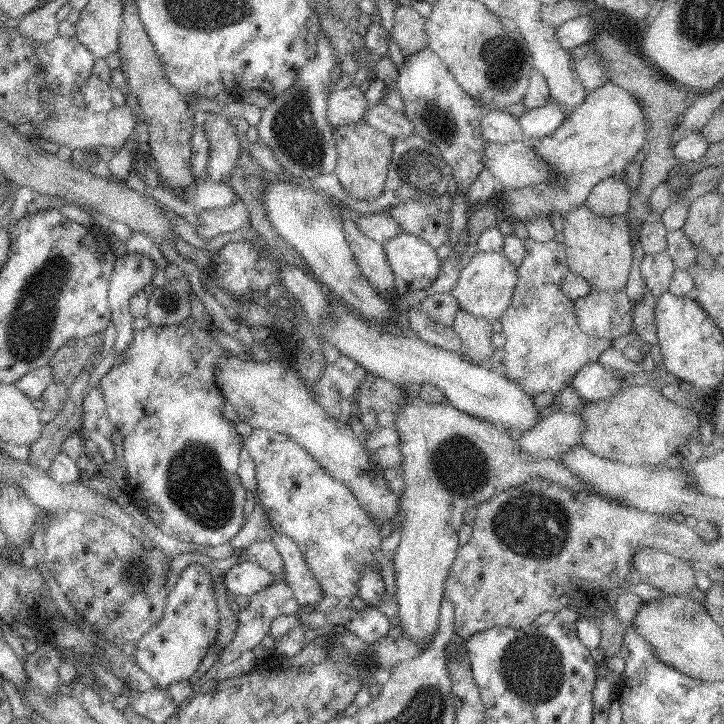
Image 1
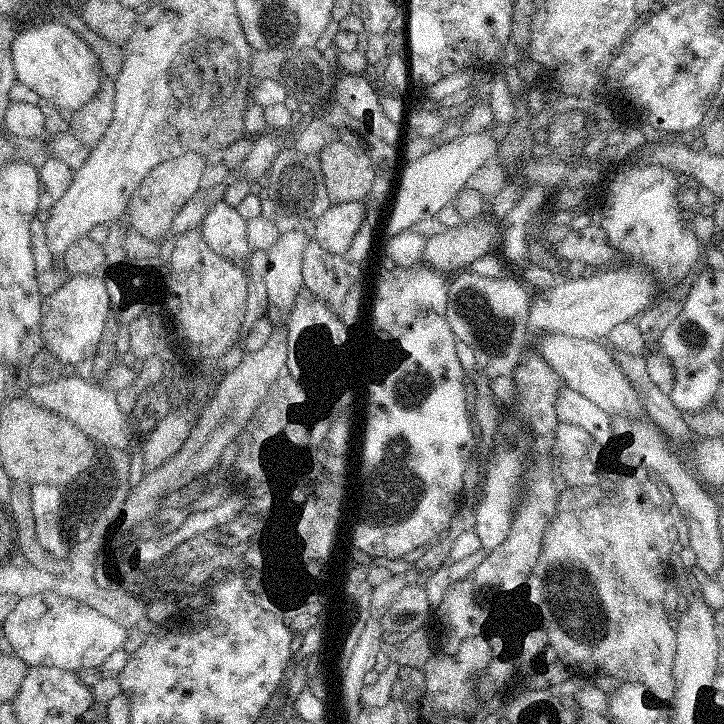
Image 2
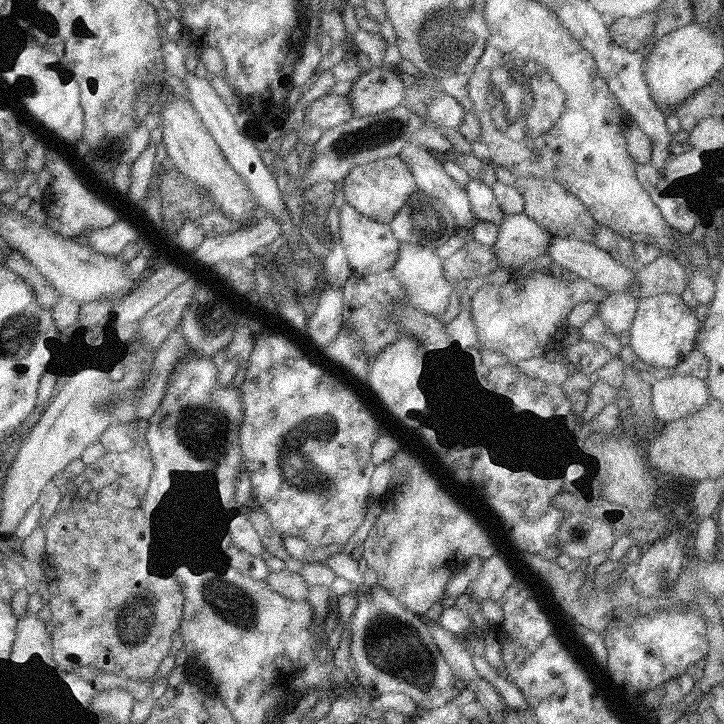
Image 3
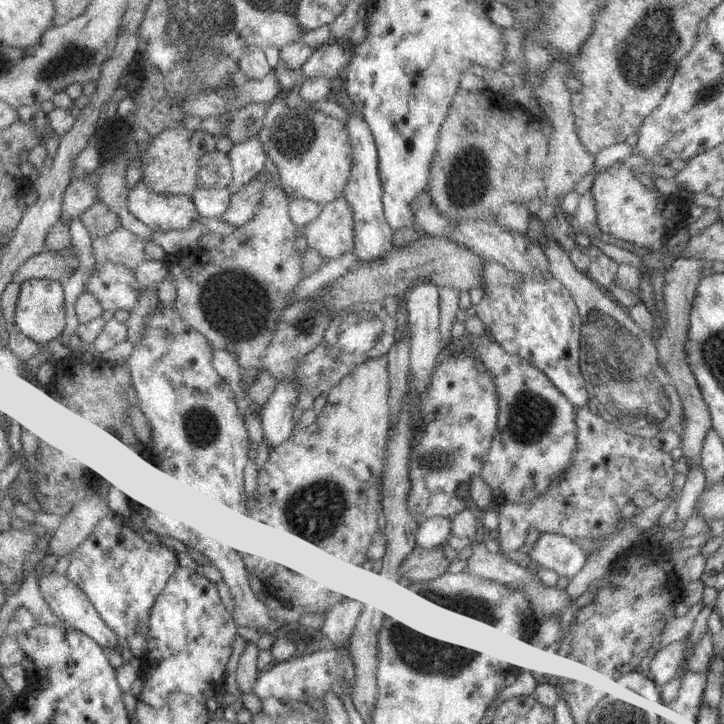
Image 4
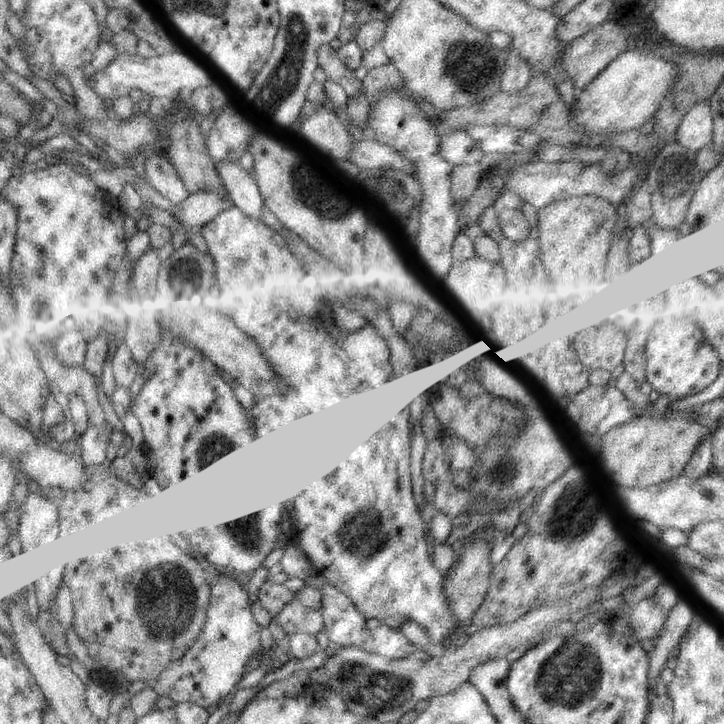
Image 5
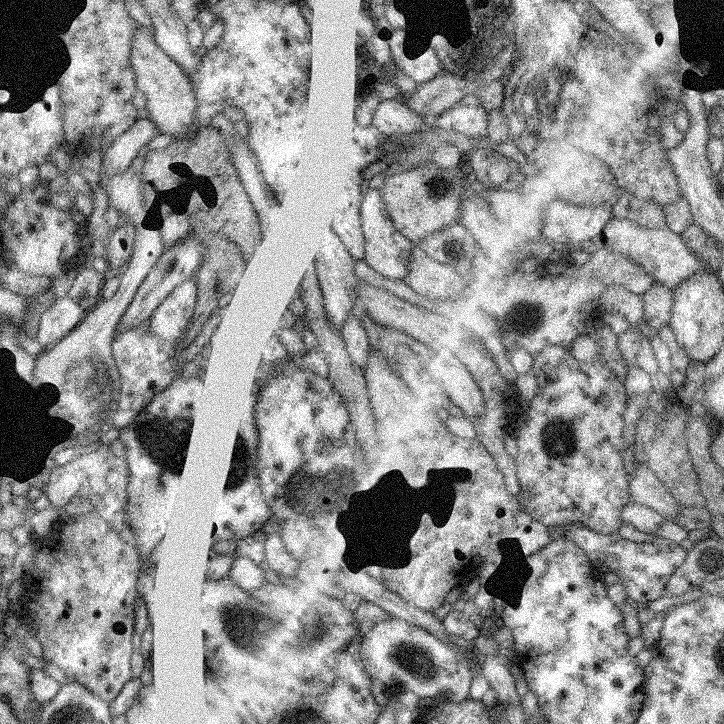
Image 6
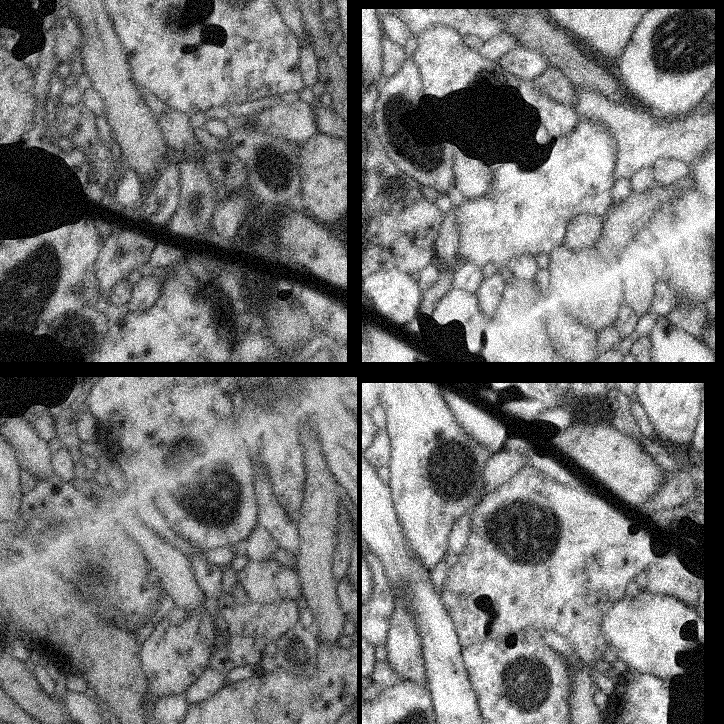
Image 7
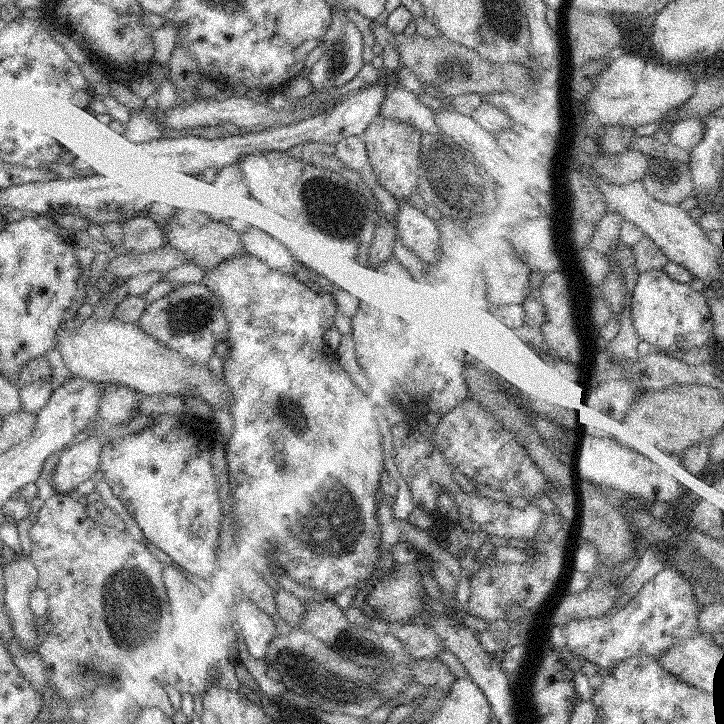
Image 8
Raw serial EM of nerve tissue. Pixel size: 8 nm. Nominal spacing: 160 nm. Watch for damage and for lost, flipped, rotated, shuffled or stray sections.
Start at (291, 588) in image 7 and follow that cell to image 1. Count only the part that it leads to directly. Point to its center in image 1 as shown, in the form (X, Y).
(246, 578)

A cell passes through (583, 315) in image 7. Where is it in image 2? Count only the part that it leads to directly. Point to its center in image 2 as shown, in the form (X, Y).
(171, 185)

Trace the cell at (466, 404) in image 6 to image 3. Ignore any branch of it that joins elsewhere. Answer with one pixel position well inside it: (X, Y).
(398, 374)

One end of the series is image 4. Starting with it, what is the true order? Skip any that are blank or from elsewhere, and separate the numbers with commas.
4, 6, 3, 2, 8, 5, 1, 7

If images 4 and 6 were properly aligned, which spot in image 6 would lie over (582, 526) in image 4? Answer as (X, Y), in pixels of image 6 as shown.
(124, 539)

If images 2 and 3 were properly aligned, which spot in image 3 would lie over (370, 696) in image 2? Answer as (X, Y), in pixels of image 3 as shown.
(343, 703)

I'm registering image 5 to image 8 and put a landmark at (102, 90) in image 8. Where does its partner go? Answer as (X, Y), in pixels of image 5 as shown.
(113, 47)

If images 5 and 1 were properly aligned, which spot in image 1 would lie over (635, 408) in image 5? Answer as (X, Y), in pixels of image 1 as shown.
(651, 381)

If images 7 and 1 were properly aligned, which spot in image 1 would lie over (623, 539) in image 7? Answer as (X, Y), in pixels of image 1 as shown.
(627, 541)

